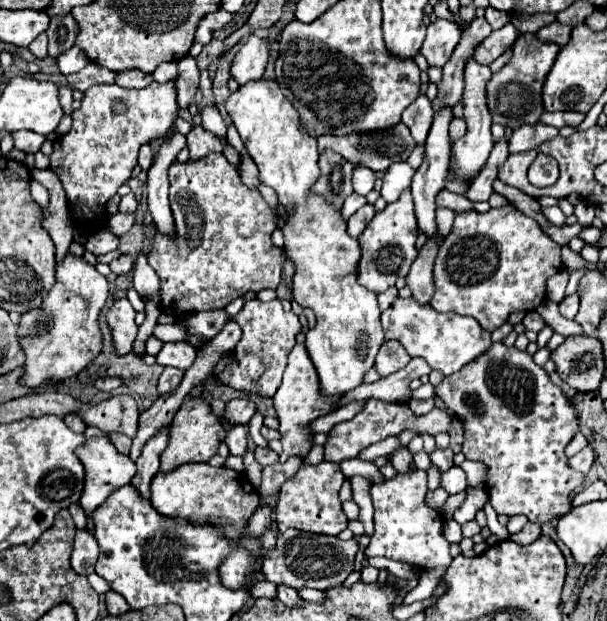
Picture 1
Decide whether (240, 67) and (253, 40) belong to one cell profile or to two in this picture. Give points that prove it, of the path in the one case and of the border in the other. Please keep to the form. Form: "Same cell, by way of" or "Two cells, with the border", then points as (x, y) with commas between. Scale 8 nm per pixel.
Same cell, by way of (248, 54)

